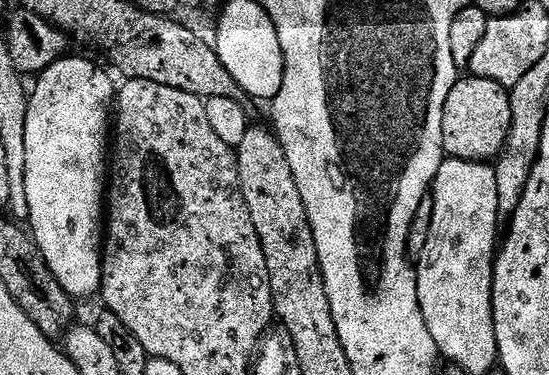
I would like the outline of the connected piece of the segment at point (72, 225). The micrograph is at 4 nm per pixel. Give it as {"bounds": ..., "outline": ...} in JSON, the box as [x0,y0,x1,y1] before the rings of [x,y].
{"bounds":[25,57,115,299],"outline":[[[60,57],[51,67],[47,67],[36,78],[37,86],[32,86],[29,93],[29,106],[27,107],[27,163],[25,164],[25,186],[27,187],[27,207],[29,208],[28,228],[31,230],[33,242],[39,247],[47,267],[51,267],[51,275],[67,291],[67,295],[74,299],[89,297],[98,292],[101,287],[101,258],[103,256],[103,202],[107,197],[107,150],[111,145],[111,110],[115,105],[115,85],[113,81],[93,61],[85,57]]]}

